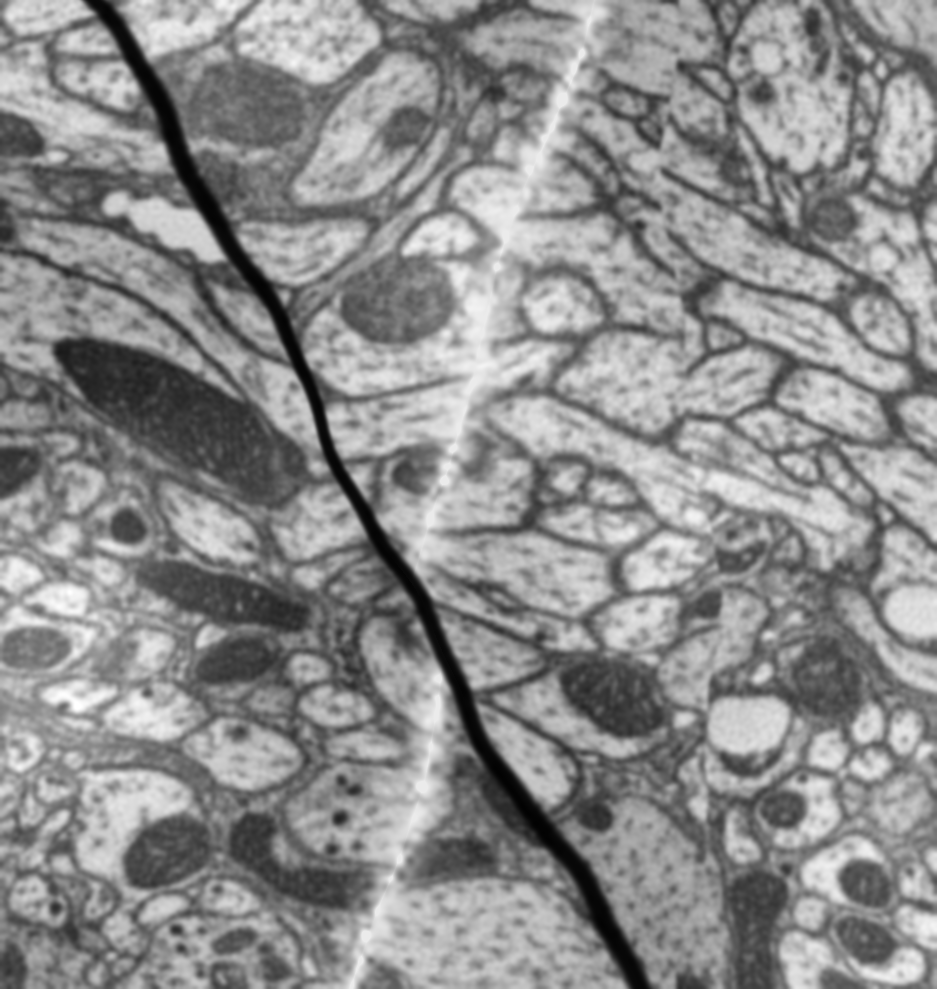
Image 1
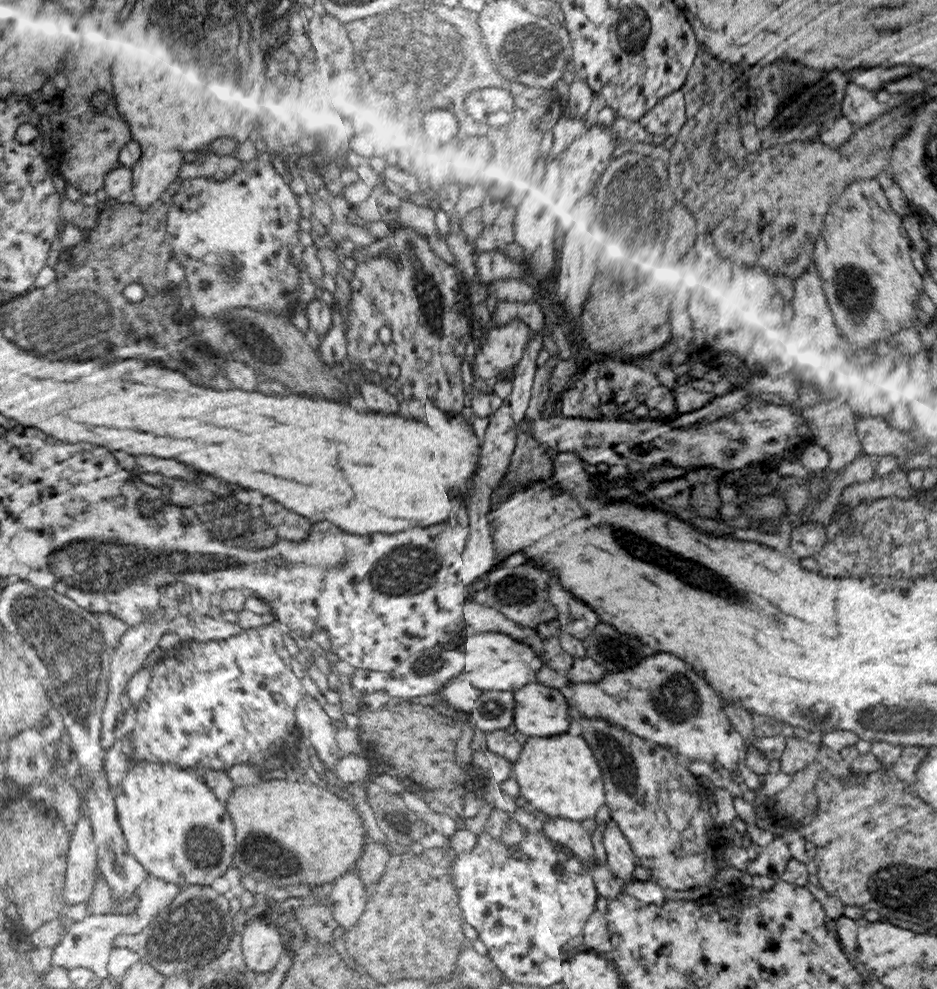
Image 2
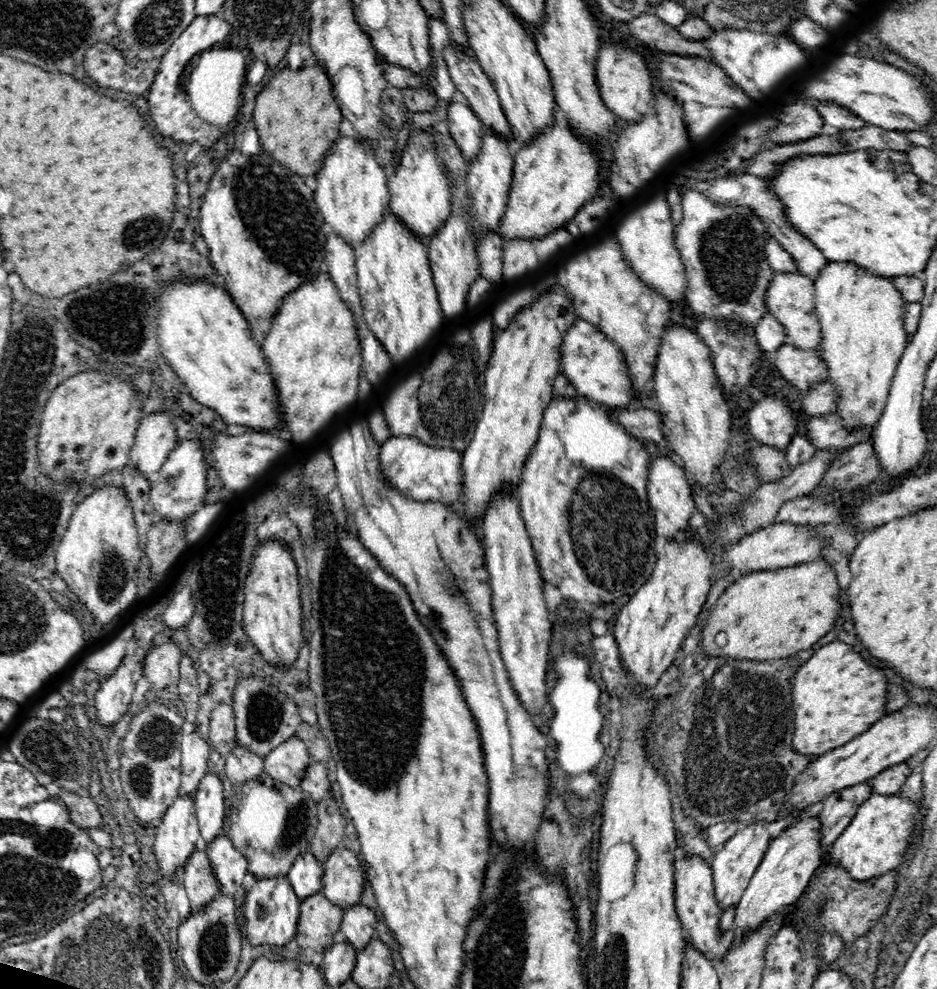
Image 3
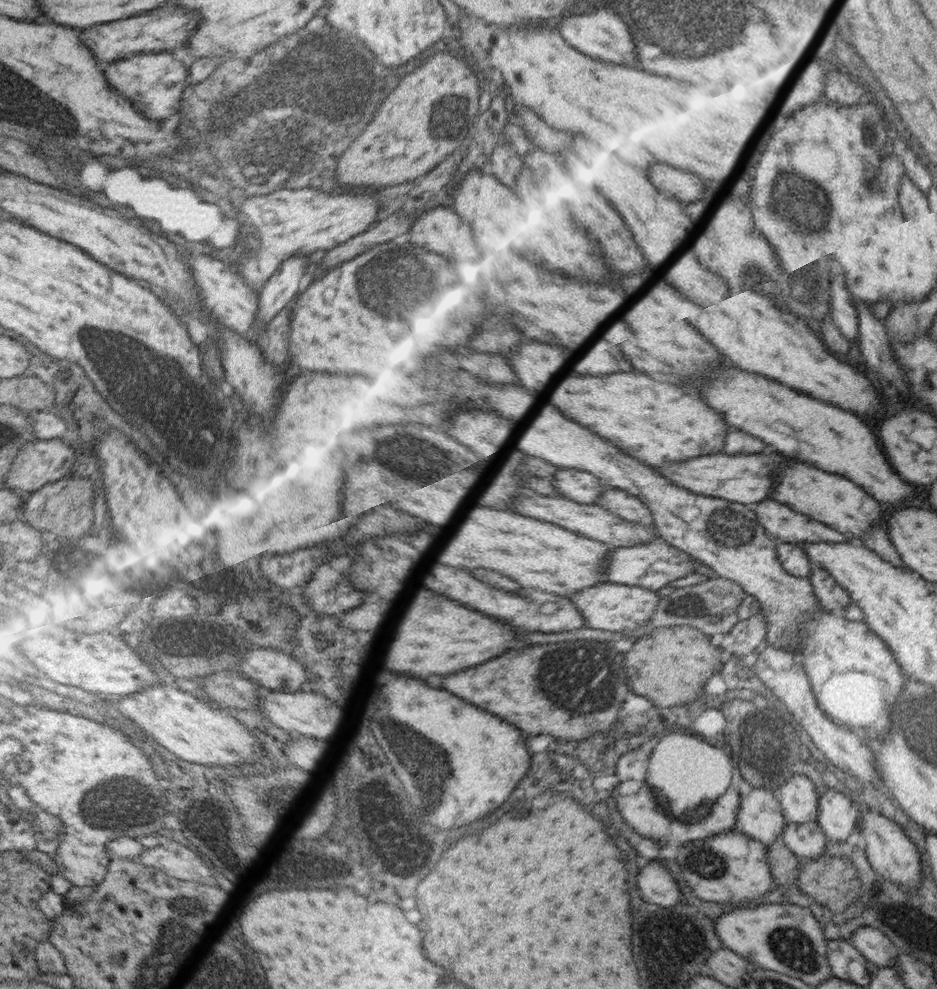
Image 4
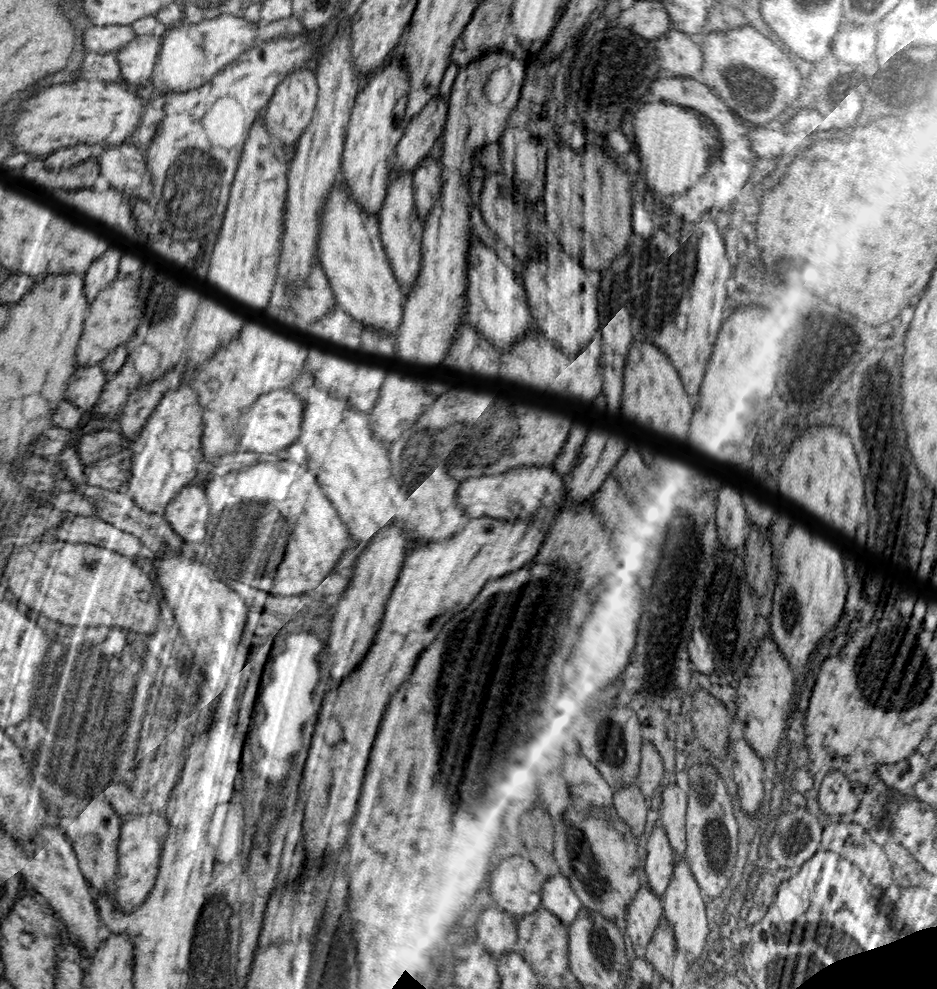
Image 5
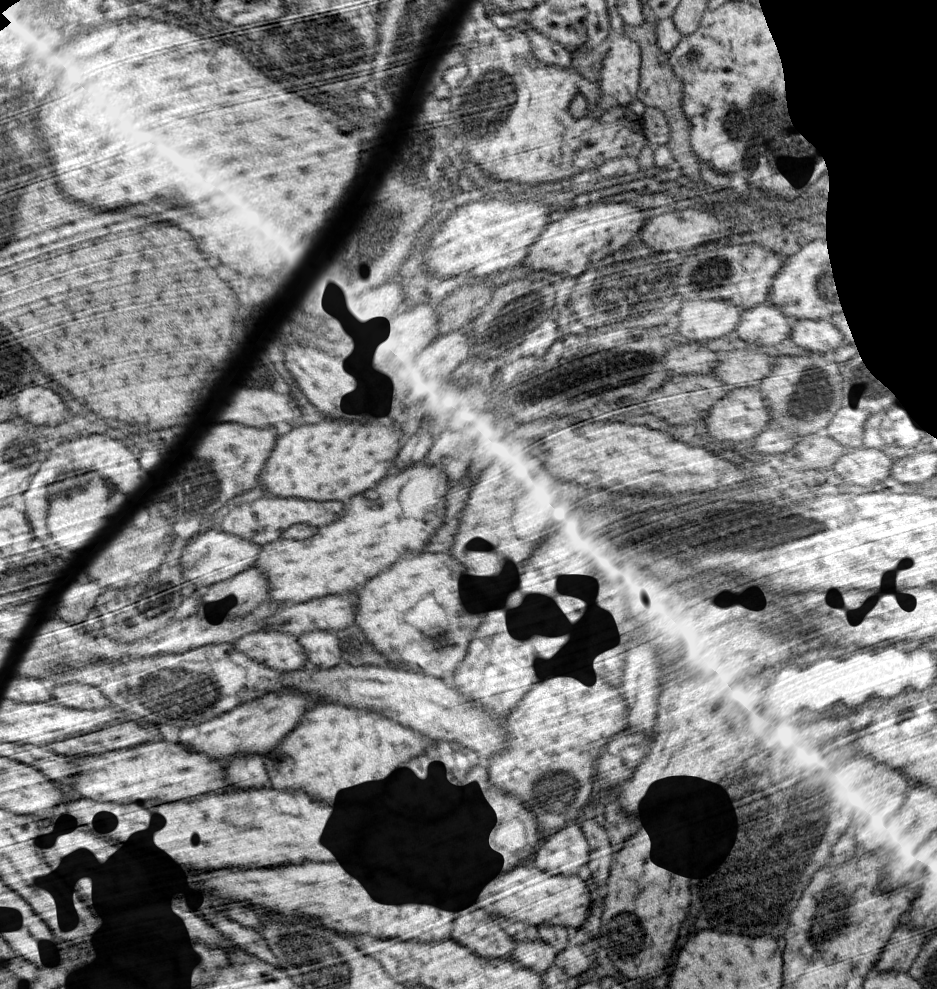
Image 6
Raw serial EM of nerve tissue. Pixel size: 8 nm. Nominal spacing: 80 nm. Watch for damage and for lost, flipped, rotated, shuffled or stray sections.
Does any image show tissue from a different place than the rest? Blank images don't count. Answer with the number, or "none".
2

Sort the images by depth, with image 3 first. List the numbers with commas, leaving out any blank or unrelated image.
3, 5, 1, 4, 6

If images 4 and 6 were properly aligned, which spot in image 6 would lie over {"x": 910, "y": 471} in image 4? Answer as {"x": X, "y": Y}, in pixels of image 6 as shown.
{"x": 71, "y": 838}

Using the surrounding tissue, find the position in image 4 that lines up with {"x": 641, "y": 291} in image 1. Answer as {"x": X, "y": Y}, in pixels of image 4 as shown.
{"x": 674, "y": 349}

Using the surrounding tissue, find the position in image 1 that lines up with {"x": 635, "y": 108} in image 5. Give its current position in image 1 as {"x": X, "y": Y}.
{"x": 790, "y": 702}

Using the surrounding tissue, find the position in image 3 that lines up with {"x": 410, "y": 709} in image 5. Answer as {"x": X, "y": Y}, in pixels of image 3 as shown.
{"x": 451, "y": 733}

